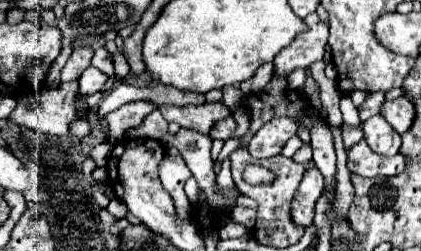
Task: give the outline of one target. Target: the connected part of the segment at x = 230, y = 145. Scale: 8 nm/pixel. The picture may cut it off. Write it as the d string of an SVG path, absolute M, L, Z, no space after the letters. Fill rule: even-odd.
M231 138L224 143L224 146L218 156L218 159L214 162L214 171L217 175L221 170L222 162L236 149L239 148L238 138Z

